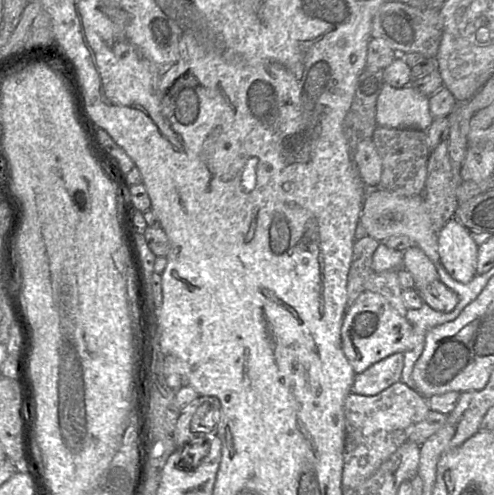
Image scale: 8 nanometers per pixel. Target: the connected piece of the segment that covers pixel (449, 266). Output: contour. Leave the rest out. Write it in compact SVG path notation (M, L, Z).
M454 218L438 233L440 262L458 282L469 283L477 275L478 248L469 229Z

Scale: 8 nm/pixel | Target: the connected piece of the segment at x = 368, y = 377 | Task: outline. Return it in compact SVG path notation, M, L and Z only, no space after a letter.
M395 353L382 359L364 372L355 375L351 392L364 396L374 396L392 384L401 381L404 354Z

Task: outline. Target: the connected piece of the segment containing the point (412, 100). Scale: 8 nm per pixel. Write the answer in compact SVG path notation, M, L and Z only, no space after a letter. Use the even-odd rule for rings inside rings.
M385 84L377 100L378 126L426 131L434 121L429 109L429 96L411 84L394 88Z

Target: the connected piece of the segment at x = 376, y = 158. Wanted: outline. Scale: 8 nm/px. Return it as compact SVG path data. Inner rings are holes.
M372 138L358 143L353 161L362 182L366 187L377 187L382 175L382 160Z

